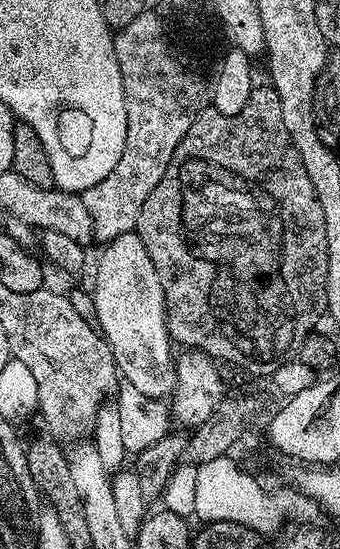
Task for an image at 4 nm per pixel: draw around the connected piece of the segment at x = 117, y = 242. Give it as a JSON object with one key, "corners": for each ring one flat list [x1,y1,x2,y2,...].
{"corners":[[136,233,115,237,104,244,102,251,105,252,97,263,97,280,91,285,95,309,98,311,99,331,105,336,106,343,113,351,113,359,117,363,120,378,148,399,164,400,172,396,177,378,173,372,175,355,174,352,169,352,171,340,169,326,165,323,165,298,163,285,159,285,159,273,155,273,155,265,151,265,147,245,143,245,143,241]]}

